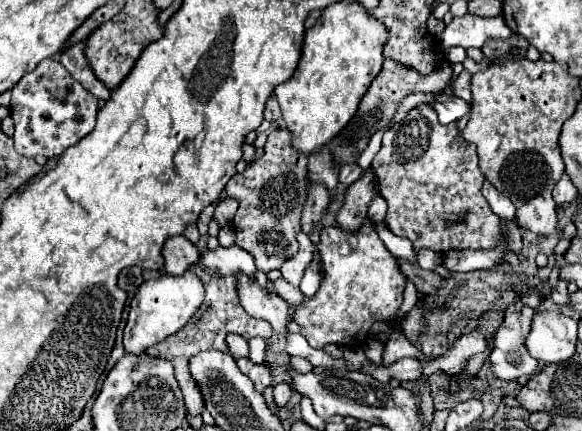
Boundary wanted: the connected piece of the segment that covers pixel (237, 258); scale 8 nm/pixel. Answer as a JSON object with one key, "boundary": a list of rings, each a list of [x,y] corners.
{"boundary":[[[218,246],[216,250],[202,252],[200,264],[210,268],[210,270],[214,270],[220,276],[234,276],[234,278],[238,278],[240,274],[244,274],[250,280],[256,278],[254,256],[246,254],[246,250],[242,250],[240,246],[230,246],[230,248]]]}

